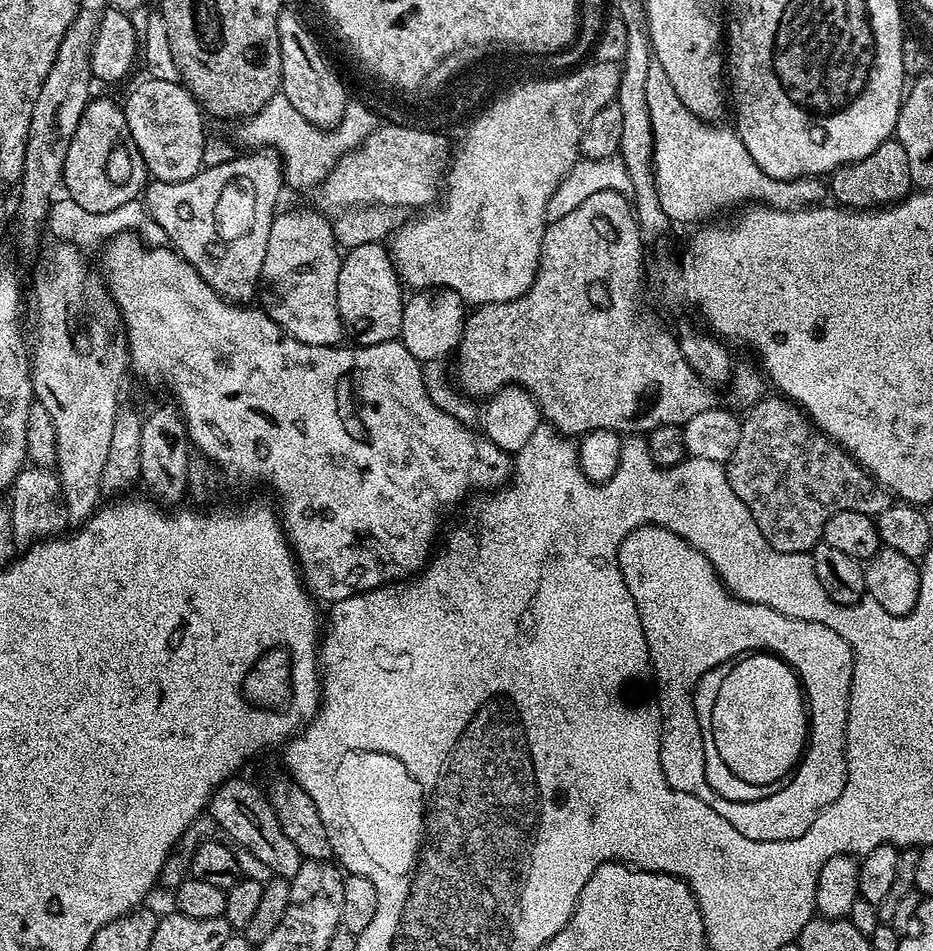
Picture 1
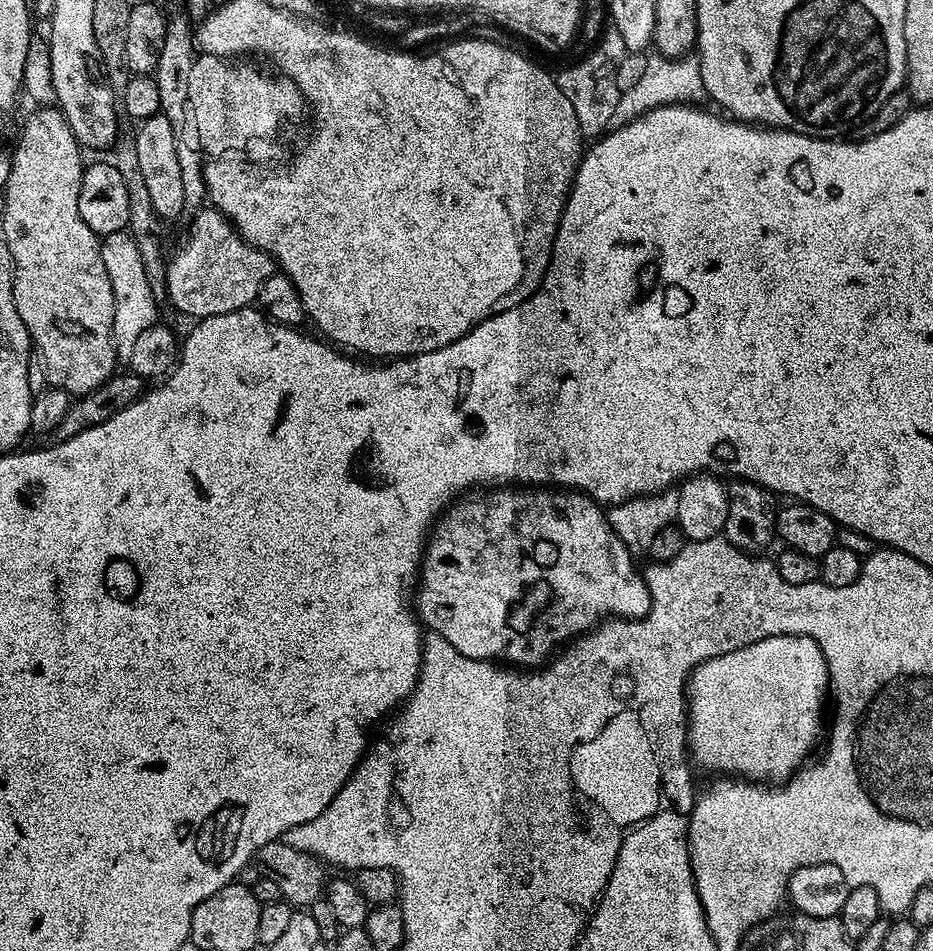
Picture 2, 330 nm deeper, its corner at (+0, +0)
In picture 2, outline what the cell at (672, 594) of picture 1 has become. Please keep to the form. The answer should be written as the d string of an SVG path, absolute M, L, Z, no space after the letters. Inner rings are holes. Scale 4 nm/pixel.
M770 640L748 644L745 648L735 650L736 656L728 656L728 660L712 660L712 664L704 664L695 678L686 682L686 715L690 736L690 760L699 761L701 768L707 768L713 774L733 773L748 776L769 776L782 778L796 768L796 760L808 752L808 744L812 744L812 736L816 736L816 704L820 704L820 688L824 688L824 664L820 664L820 652L816 652L808 640Z

